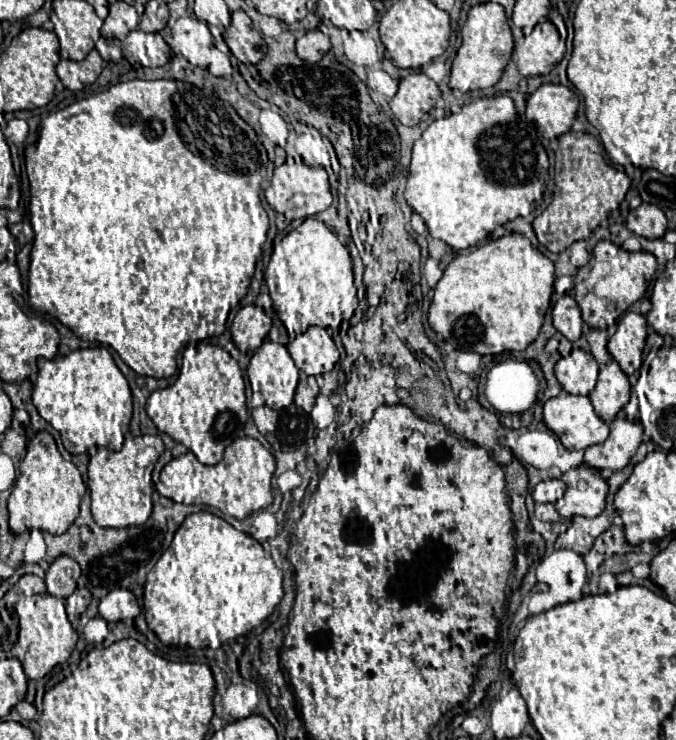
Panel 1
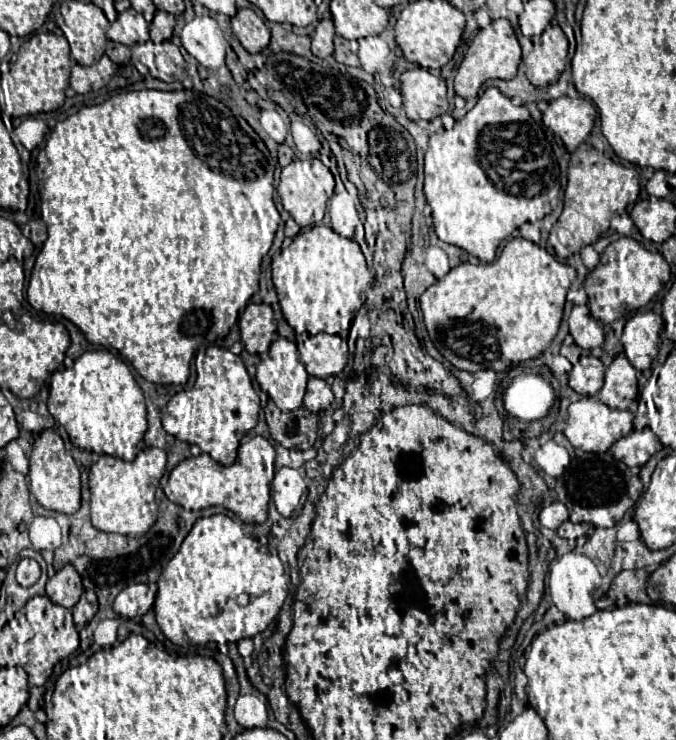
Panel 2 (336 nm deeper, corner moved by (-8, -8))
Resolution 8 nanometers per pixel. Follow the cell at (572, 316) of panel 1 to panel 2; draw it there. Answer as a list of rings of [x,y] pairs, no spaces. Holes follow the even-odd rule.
[[[573,306],[569,316],[569,328],[575,344],[585,350],[603,346],[605,342],[603,324],[591,316],[587,306]]]

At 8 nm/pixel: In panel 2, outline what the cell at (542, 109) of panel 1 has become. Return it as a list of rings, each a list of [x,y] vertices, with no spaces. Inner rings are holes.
[[[561,96],[549,102],[549,108],[542,114],[542,124],[561,138],[569,152],[585,142],[595,124],[597,110],[589,98]]]

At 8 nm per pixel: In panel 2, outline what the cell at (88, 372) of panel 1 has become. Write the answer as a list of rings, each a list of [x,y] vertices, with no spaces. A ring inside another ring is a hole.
[[[89,350],[71,368],[55,372],[51,376],[47,406],[51,416],[65,426],[73,446],[97,454],[111,454],[121,460],[135,458],[137,444],[147,430],[143,392],[131,376],[129,366],[109,350]]]

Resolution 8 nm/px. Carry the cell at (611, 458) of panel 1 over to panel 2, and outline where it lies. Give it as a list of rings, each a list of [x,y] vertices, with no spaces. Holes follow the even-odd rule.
[[[645,428],[641,432],[633,430],[629,436],[617,440],[611,450],[617,460],[625,462],[629,468],[635,468],[635,466],[643,466],[657,452],[657,444],[659,440],[655,432]]]

